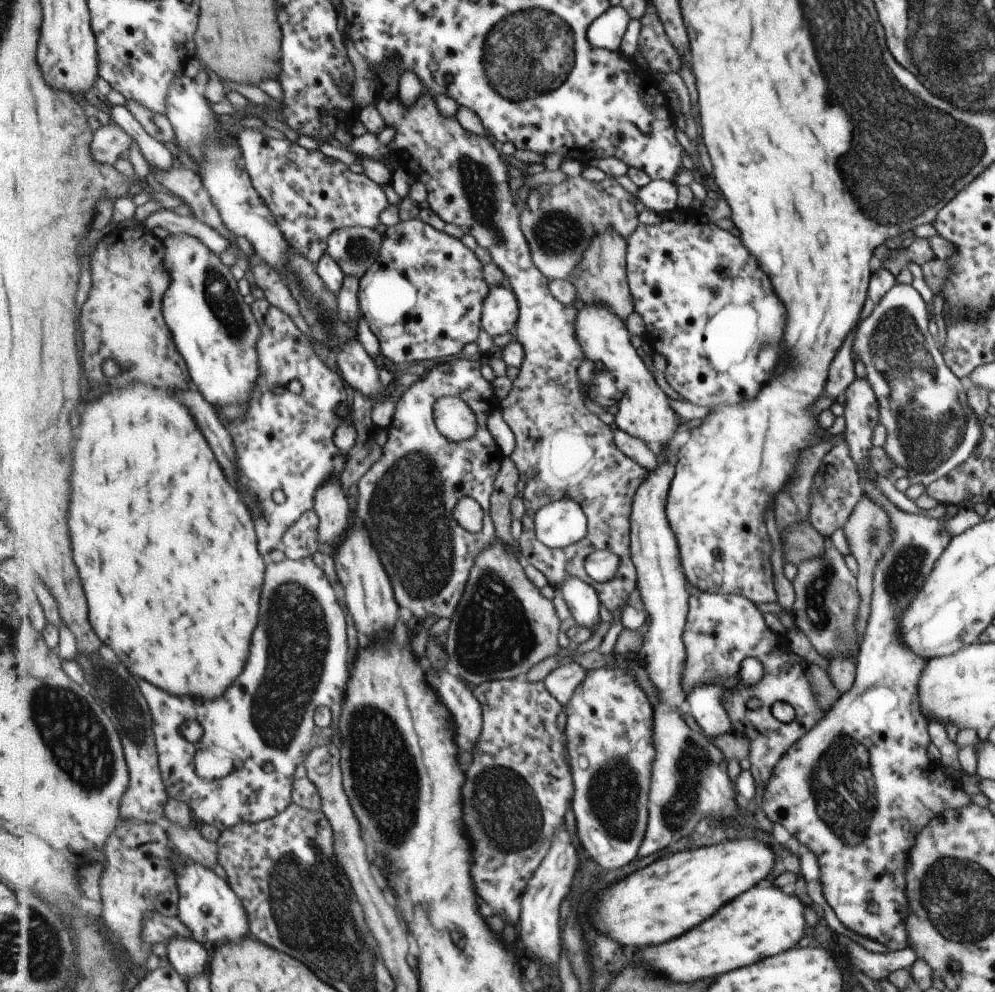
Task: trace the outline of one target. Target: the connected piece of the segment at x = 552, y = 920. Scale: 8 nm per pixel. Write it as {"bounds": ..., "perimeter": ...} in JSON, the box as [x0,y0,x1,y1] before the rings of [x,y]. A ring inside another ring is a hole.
{"bounds":[521,826,580,964],"perimeter":[[[563,826],[562,830],[555,836],[554,844],[547,853],[541,864],[531,877],[527,890],[523,895],[523,916],[521,916],[521,938],[533,958],[547,960],[547,964],[557,964],[561,958],[561,928],[559,928],[559,910],[563,906],[572,885],[580,870],[579,852],[573,844],[569,828]]]}

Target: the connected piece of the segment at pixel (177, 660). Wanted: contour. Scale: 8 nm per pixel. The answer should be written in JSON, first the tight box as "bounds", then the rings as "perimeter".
{"bounds":[71,384,268,700],"perimeter":[[[133,384],[129,388],[115,390],[91,402],[83,414],[81,436],[75,448],[77,450],[75,450],[75,472],[73,472],[71,532],[73,532],[75,562],[83,576],[83,586],[91,608],[91,624],[95,626],[95,632],[105,644],[109,644],[117,652],[117,656],[123,660],[127,668],[131,668],[135,676],[167,690],[169,694],[207,698],[207,700],[221,698],[227,692],[227,688],[235,684],[235,680],[243,674],[247,666],[251,654],[251,638],[259,624],[261,592],[263,592],[268,563],[267,557],[261,556],[262,552],[259,552],[255,522],[247,504],[243,502],[241,494],[229,484],[227,476],[223,474],[207,438],[199,430],[189,408],[181,402],[177,394],[169,390],[157,390],[151,386]]]}

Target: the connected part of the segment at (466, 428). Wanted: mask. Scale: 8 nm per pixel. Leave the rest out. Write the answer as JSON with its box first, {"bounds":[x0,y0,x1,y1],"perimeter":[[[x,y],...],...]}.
{"bounds":[434,396,478,441],"perimeter":[[[446,396],[434,406],[437,425],[442,434],[449,440],[458,441],[460,437],[474,436],[478,424],[475,414],[467,401],[459,396]]]}

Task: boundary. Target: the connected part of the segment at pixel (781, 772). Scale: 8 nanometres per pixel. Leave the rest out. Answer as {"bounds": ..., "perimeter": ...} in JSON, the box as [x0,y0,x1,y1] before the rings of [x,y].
{"bounds":[759,376,969,951],"perimeter":[[[855,376],[844,390],[844,395],[843,438],[859,476],[861,495],[867,495],[872,503],[878,504],[887,513],[892,541],[874,568],[870,611],[856,656],[853,684],[815,721],[815,726],[785,749],[764,784],[759,807],[772,824],[783,826],[809,852],[813,852],[823,900],[840,924],[861,938],[879,942],[890,951],[898,951],[909,944],[906,936],[907,912],[903,912],[903,908],[907,908],[903,884],[905,856],[915,844],[919,830],[923,830],[931,819],[947,809],[969,805],[969,795],[963,792],[959,779],[946,765],[935,759],[929,760],[925,753],[930,733],[926,729],[927,718],[922,715],[918,704],[917,692],[926,660],[905,646],[898,624],[898,612],[905,610],[921,590],[949,542],[948,537],[941,534],[941,522],[947,518],[934,519],[901,512],[864,476],[862,470],[869,469],[869,450],[873,446],[871,438],[877,426],[878,400],[865,376]]]}

